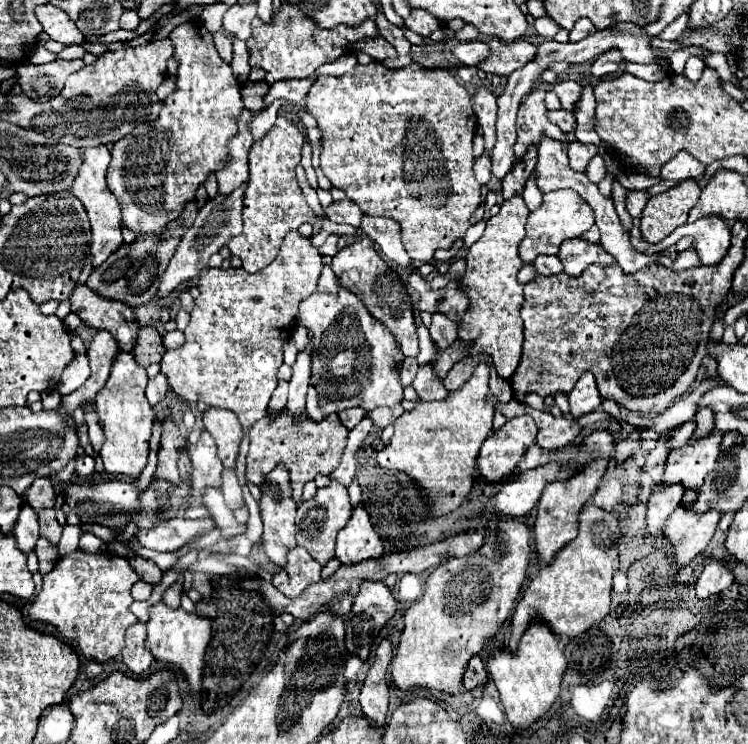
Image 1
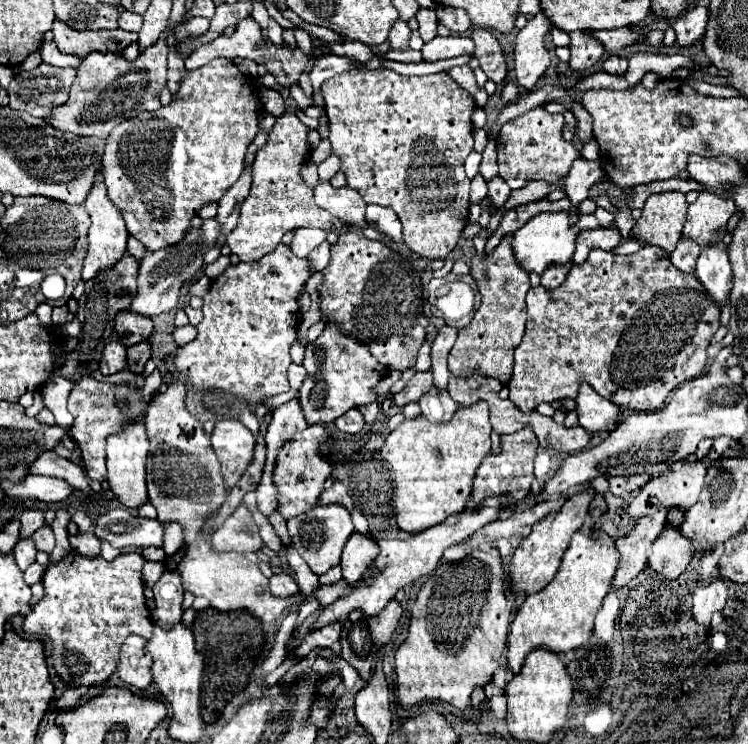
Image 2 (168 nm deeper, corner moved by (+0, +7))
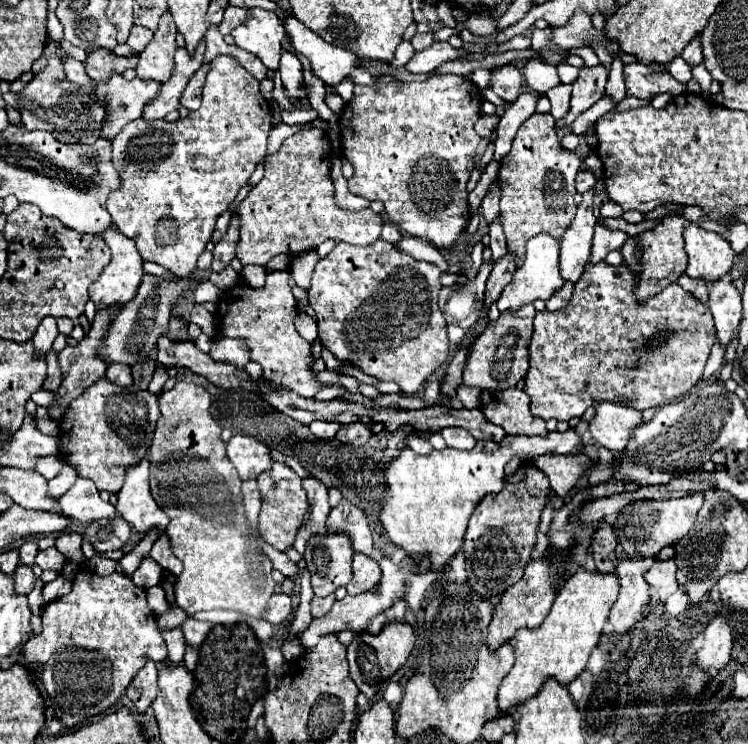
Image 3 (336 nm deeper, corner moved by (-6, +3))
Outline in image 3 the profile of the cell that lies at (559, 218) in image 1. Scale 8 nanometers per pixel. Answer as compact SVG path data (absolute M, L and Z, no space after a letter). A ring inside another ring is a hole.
M537 234L531 240L527 240L525 246L525 260L523 264L515 270L511 282L503 288L499 300L497 300L497 308L503 310L517 310L519 306L523 306L523 302L533 302L537 298L547 300L559 286L563 286L563 278L559 274L559 240L551 234Z

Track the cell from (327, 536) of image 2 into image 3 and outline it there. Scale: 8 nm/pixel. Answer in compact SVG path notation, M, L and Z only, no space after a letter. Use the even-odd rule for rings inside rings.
M313 534L303 554L311 572L313 592L327 596L337 586L345 586L351 580L351 558L353 548L347 534Z

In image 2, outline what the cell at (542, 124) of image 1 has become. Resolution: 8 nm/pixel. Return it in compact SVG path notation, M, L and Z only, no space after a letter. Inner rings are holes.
M535 108L525 116L507 122L497 138L497 162L499 176L509 184L511 190L523 186L531 180L543 180L547 184L557 184L569 174L569 166L579 158L579 150L565 142L561 136L563 116L553 116L545 108Z

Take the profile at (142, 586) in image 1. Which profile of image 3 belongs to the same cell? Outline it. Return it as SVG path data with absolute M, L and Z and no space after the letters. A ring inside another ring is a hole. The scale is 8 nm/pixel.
M153 586L147 590L147 602L149 602L149 608L155 612L155 614L163 614L169 610L169 602L165 598L165 592L161 586Z

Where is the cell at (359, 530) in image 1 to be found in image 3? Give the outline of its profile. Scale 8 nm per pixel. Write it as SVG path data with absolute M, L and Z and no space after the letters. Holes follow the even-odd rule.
M355 552L353 578L347 584L347 592L349 594L361 594L361 592L371 590L377 582L379 582L379 564L373 558Z

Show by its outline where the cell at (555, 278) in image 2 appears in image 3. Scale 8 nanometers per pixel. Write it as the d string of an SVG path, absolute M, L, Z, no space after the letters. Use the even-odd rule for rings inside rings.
M565 282L559 290L553 292L553 296L547 300L547 310L561 310L563 306L567 306L571 294L573 294L573 286L571 282Z

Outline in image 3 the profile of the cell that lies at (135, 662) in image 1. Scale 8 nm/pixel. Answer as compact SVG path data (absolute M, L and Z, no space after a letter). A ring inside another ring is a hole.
M151 658L145 660L143 668L127 686L127 696L135 704L137 712L145 712L151 706L153 698L157 696L157 664L151 662Z

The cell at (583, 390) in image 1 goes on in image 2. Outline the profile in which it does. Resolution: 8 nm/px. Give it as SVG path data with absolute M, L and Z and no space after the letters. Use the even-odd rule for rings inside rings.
M581 384L579 396L577 396L577 416L579 426L583 426L591 434L607 434L611 432L609 426L613 422L619 422L621 408L603 396L599 396L589 384Z

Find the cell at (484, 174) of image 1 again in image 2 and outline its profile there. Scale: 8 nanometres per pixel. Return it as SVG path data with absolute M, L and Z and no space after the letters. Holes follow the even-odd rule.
M475 176L475 180L471 182L471 198L469 198L469 202L471 204L479 204L485 198L485 194L487 194L485 180L481 176Z

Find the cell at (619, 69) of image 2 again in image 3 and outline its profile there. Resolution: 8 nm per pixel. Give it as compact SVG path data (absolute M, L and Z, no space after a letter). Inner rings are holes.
M641 62L627 64L623 76L627 86L627 96L637 96L637 98L653 98L663 92L675 96L687 88L685 84L677 82L669 72L655 72Z

